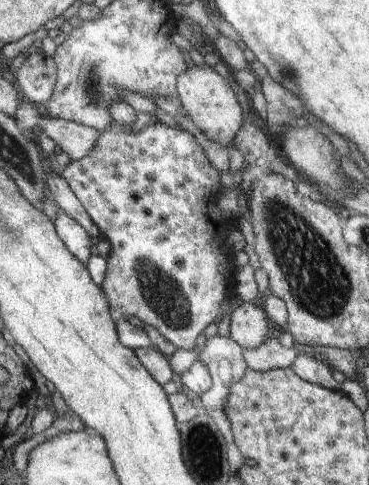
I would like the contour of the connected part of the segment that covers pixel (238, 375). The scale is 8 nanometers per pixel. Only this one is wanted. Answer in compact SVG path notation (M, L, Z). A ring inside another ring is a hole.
M218 334L206 339L204 347L198 351L197 360L207 367L211 377L208 391L200 395L202 409L222 409L229 394L229 387L242 379L247 365L244 351L230 337Z

